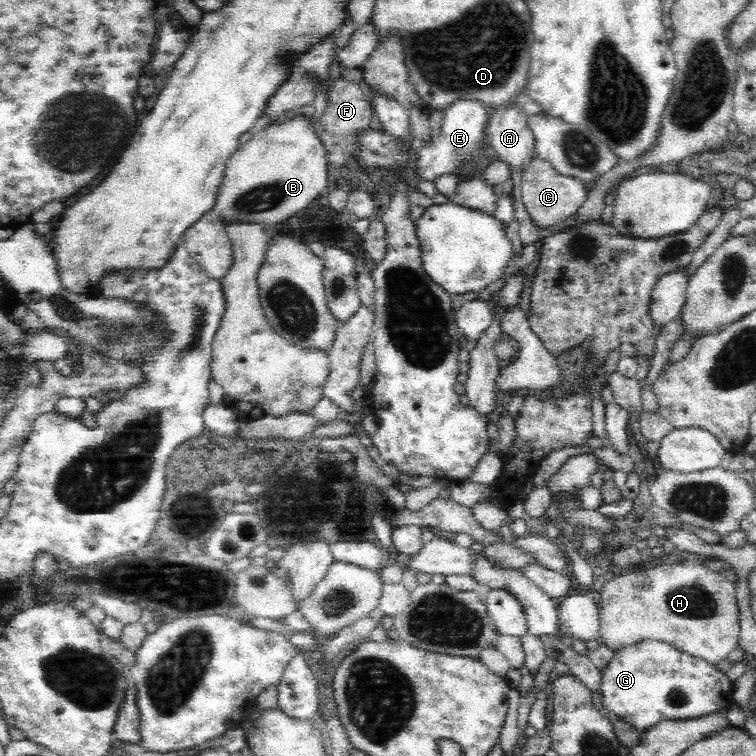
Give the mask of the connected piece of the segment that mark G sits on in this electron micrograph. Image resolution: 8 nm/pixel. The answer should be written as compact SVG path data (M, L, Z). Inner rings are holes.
M640 640L636 644L630 644L618 652L614 652L614 658L610 660L608 668L602 672L602 692L604 703L604 712L614 712L624 722L630 722L632 726L642 733L647 728L654 726L662 721L674 721L674 720L686 720L686 718L696 718L696 716L706 716L706 714L712 714L712 712L725 711L732 702L732 690L734 690L733 682L728 678L726 673L722 673L716 666L706 662L702 658L696 658L687 652L682 652L673 646L670 646L667 642L660 642L659 640Z

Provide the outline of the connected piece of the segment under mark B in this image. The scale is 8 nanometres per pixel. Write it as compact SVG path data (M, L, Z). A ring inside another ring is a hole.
M304 115L286 117L281 121L270 123L251 136L251 139L242 144L230 156L224 170L224 182L218 190L216 204L212 206L211 217L220 221L246 221L248 223L261 223L270 228L270 224L284 222L298 214L300 210L308 208L312 202L320 200L324 190L328 188L328 157L326 147L318 133L312 127L312 118L306 119Z

